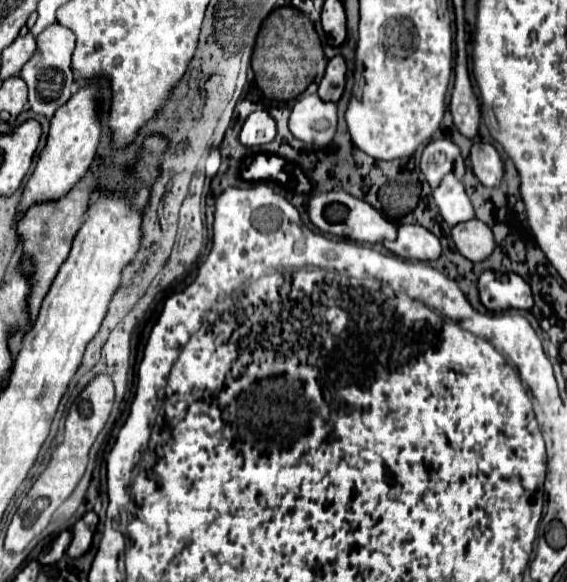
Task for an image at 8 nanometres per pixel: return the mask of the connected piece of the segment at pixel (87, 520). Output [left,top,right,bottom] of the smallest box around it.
[68,513,98,559]

